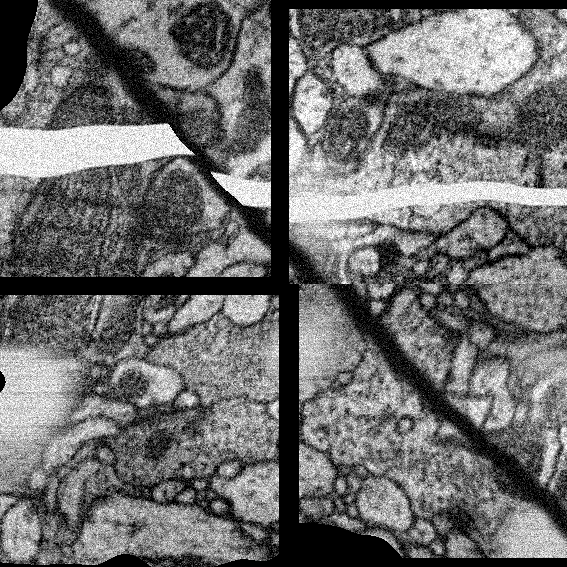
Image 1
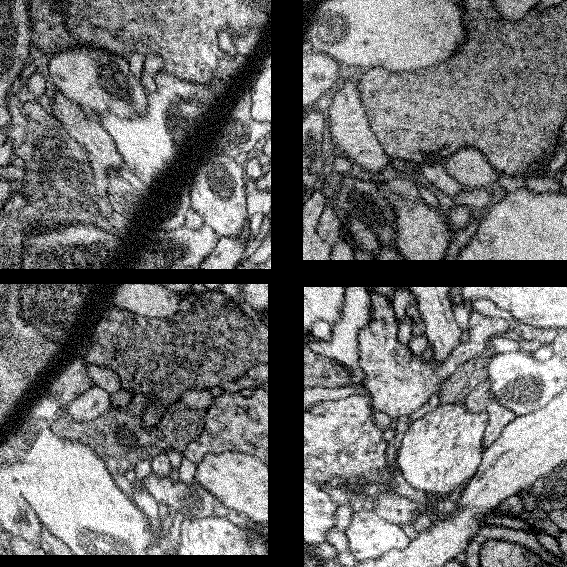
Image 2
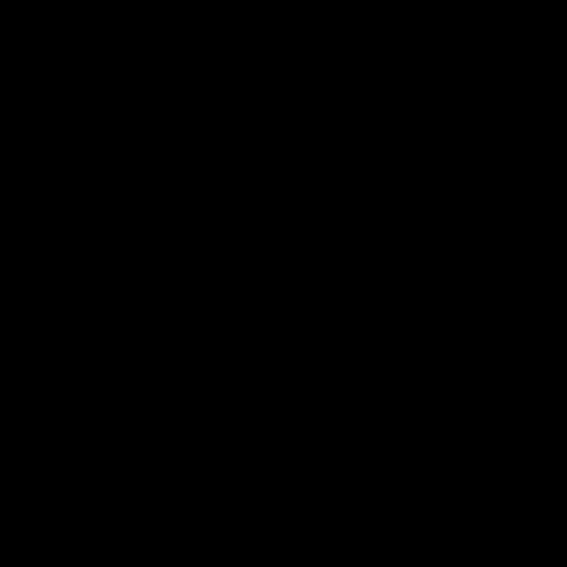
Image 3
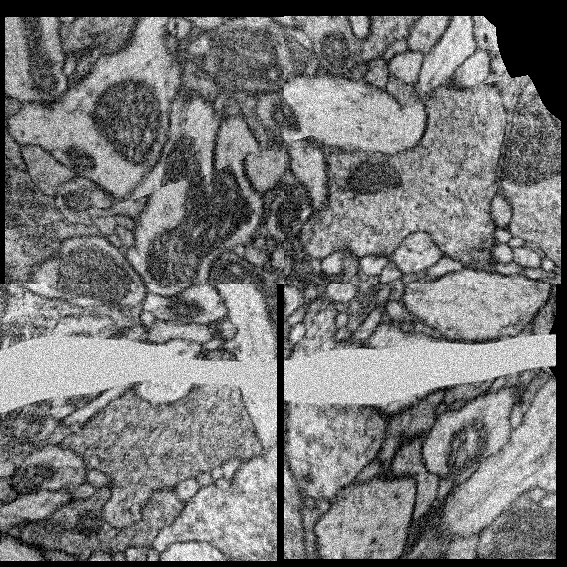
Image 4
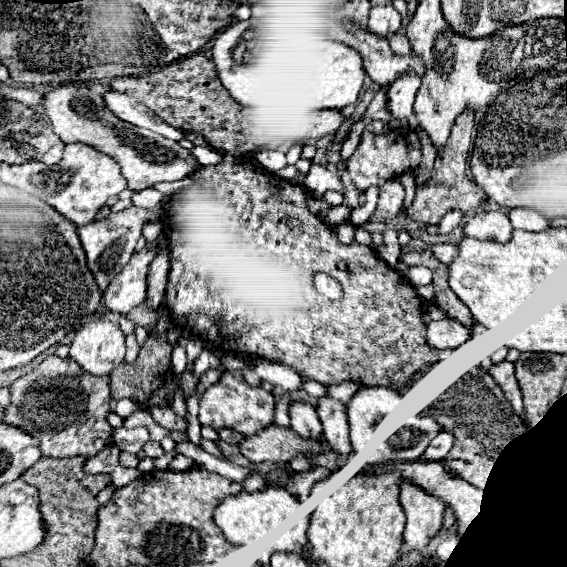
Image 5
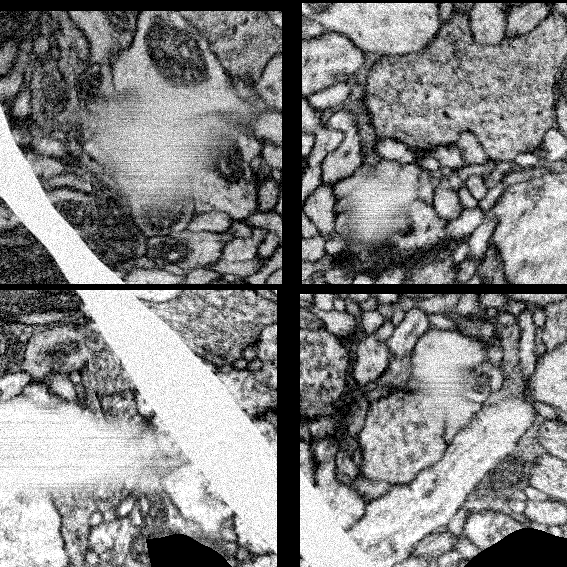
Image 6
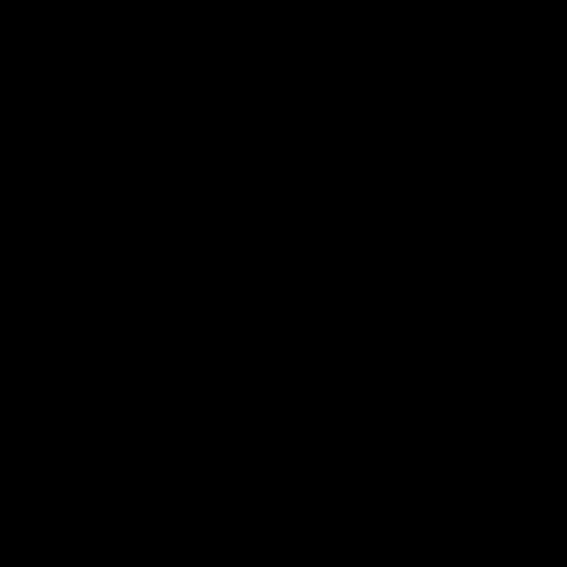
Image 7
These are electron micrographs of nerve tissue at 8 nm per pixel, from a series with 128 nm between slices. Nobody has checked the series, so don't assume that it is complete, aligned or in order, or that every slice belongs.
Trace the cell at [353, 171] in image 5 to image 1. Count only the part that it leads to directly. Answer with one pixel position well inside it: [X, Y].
[533, 142]

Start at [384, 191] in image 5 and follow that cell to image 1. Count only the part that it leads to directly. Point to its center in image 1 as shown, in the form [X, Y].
[483, 230]

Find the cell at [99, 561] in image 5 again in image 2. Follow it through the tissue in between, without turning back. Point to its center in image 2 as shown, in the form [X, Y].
[193, 501]

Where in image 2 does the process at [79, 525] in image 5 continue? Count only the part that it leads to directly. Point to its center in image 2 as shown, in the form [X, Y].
[121, 439]

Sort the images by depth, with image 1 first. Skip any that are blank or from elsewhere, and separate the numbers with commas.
1, 4, 2, 6, 5

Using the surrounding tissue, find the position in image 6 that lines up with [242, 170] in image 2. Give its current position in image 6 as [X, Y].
[256, 165]

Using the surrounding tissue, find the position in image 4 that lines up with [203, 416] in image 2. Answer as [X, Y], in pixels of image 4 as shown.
[181, 507]

